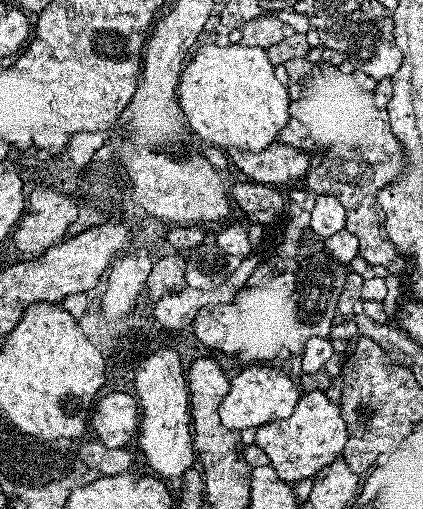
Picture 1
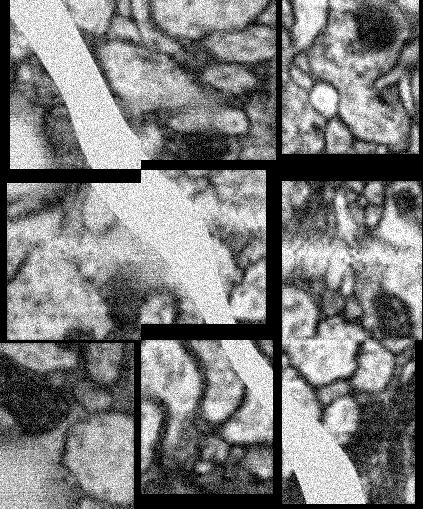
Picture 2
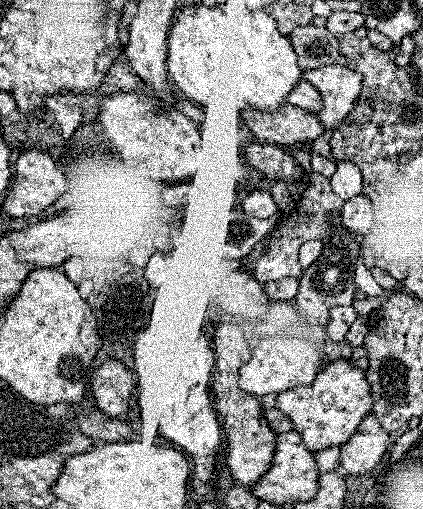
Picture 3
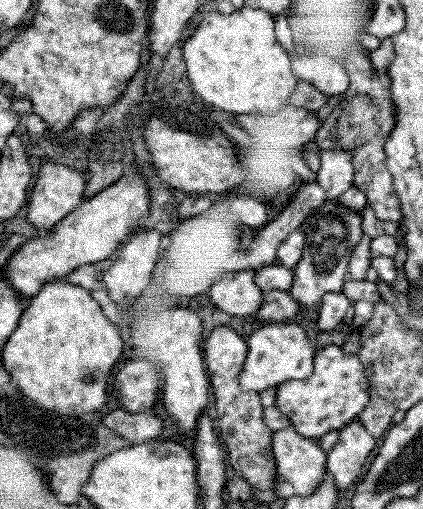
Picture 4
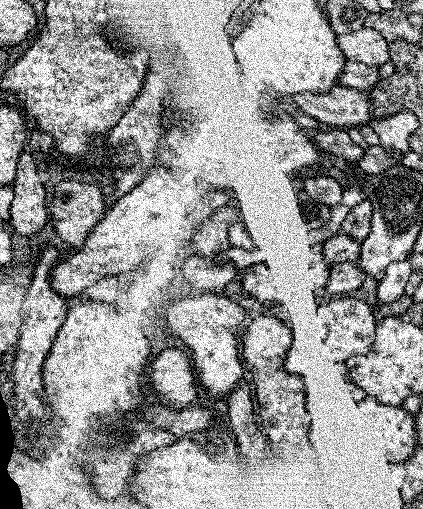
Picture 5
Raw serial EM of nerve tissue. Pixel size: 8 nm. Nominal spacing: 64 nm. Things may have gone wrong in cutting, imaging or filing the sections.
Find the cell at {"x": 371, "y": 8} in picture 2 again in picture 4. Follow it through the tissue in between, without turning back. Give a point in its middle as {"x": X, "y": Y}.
{"x": 361, "y": 124}

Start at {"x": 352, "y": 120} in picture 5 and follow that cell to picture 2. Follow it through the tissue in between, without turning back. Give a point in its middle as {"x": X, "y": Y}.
{"x": 257, "y": 44}

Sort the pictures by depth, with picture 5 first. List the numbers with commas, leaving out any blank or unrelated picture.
5, 4, 1, 3, 2

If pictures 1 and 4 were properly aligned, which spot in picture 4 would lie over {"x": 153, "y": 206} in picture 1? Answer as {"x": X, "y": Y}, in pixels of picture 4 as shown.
{"x": 159, "y": 173}

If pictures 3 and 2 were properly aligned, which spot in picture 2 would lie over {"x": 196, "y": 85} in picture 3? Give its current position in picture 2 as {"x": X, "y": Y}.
{"x": 182, "y": 22}

